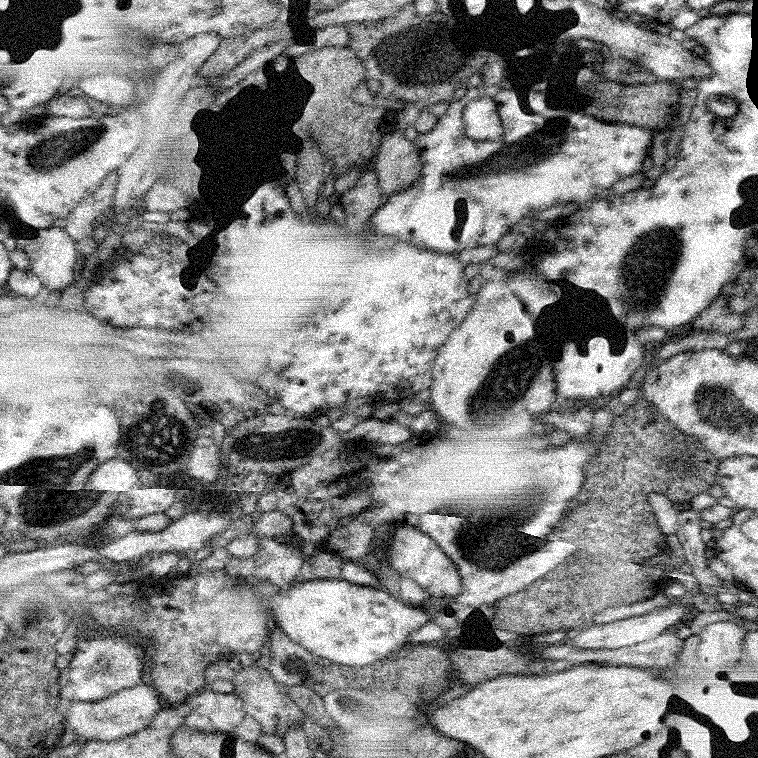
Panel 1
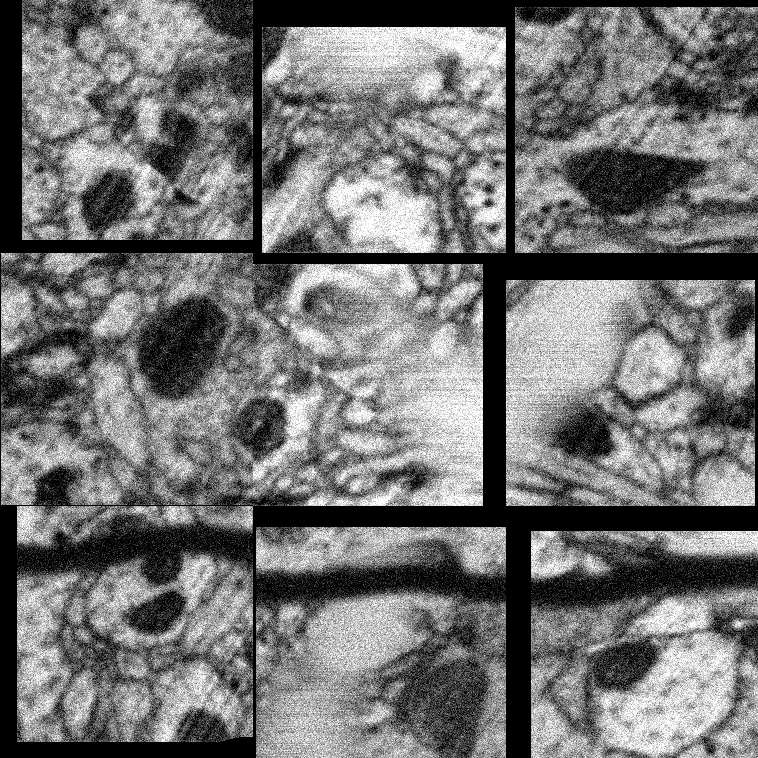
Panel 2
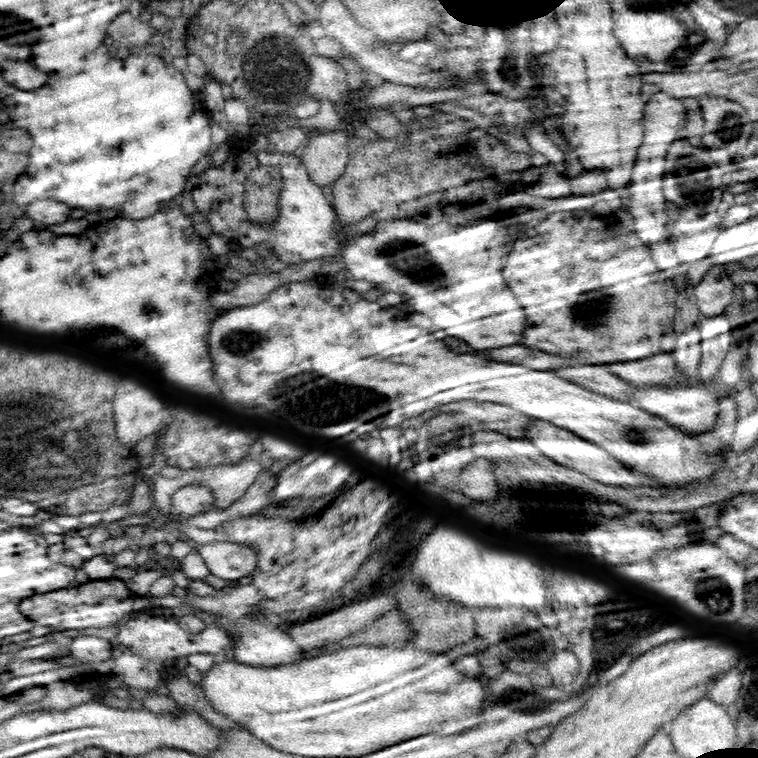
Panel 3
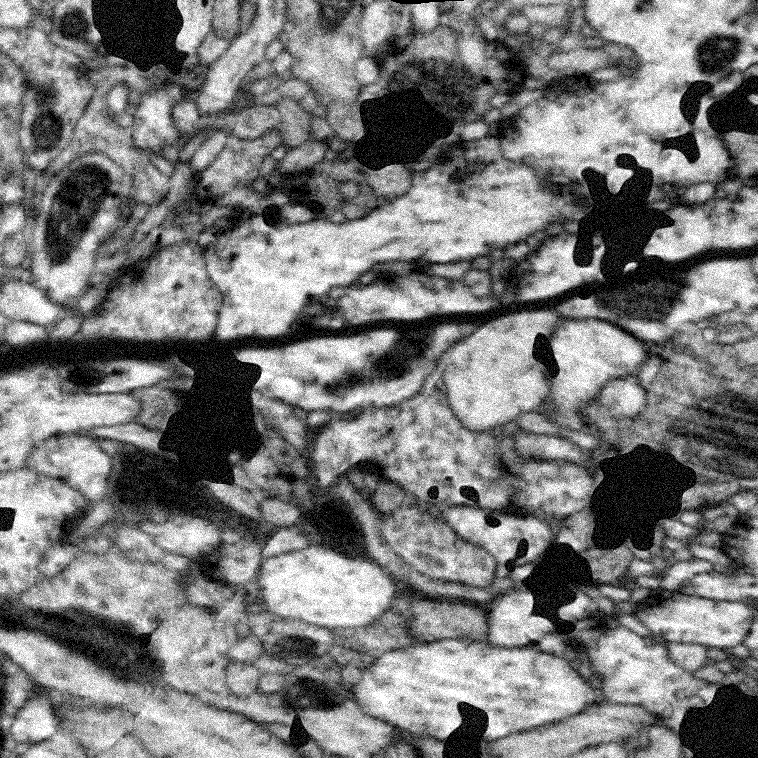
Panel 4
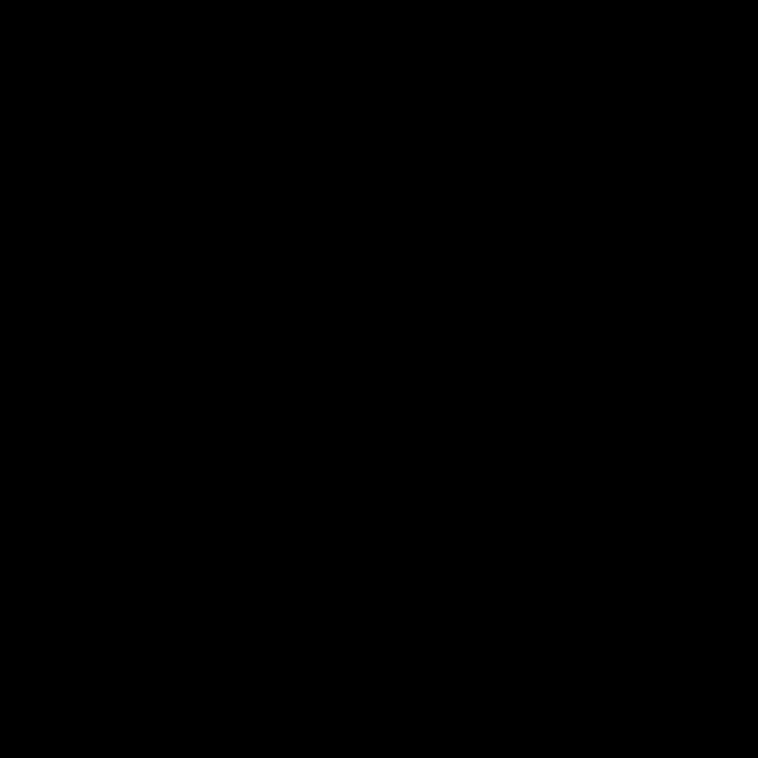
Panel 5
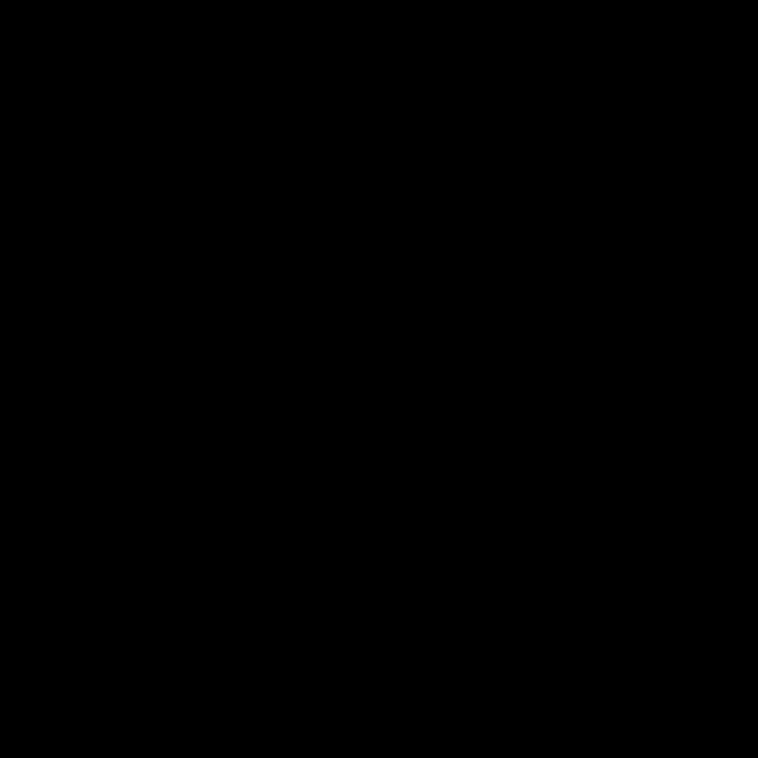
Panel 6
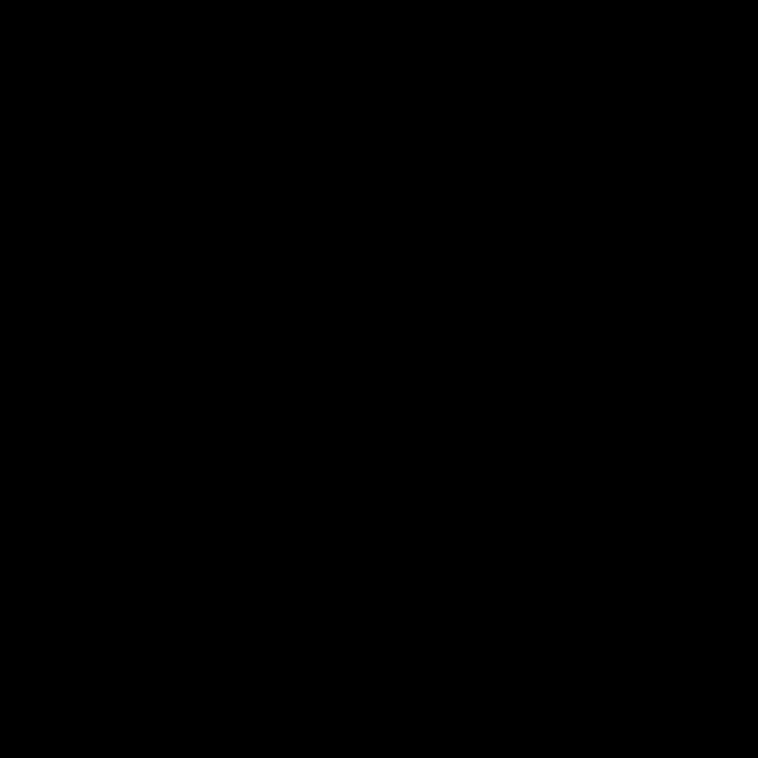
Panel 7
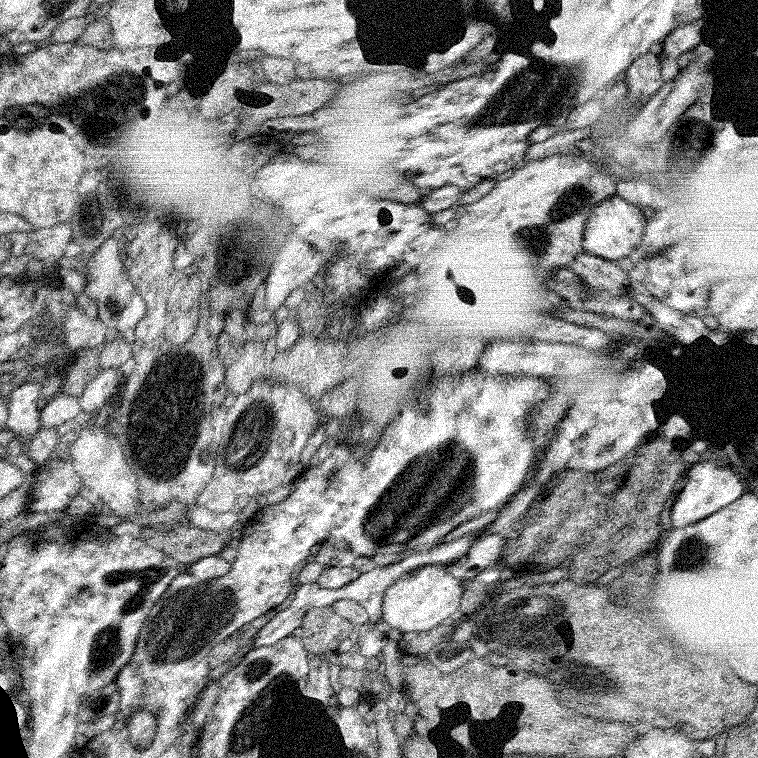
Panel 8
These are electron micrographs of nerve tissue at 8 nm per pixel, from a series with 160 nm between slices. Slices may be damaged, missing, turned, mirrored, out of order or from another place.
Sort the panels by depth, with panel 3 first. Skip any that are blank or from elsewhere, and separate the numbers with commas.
3, 4, 1, 8, 2

